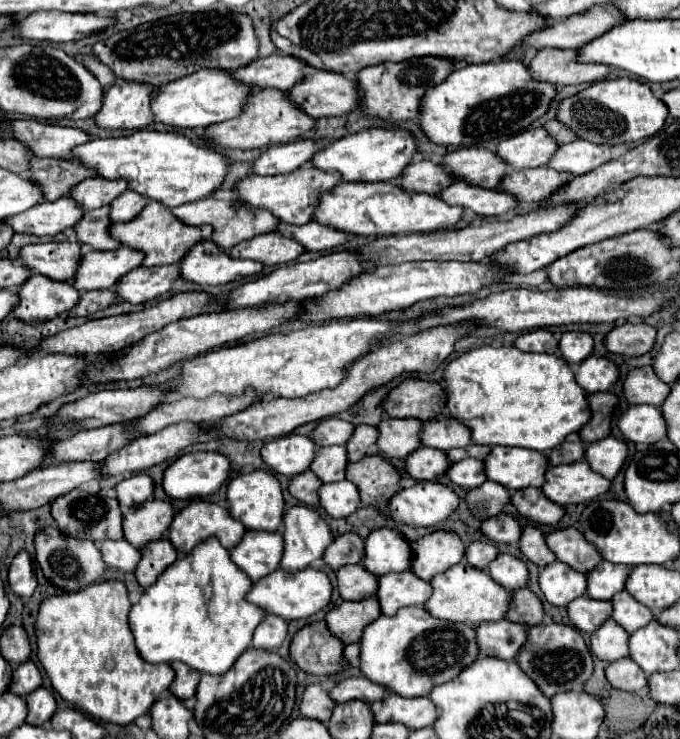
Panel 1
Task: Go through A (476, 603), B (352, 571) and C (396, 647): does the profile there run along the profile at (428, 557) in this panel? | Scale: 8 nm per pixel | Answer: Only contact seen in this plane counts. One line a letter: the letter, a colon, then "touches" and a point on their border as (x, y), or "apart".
A: touches (445, 570)
B: apart
C: apart

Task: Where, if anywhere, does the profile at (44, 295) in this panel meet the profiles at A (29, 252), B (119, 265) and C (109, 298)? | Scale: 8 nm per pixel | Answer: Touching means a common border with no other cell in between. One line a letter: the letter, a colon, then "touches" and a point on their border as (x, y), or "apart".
A: touches (50, 277)
B: touches (75, 286)
C: touches (74, 306)

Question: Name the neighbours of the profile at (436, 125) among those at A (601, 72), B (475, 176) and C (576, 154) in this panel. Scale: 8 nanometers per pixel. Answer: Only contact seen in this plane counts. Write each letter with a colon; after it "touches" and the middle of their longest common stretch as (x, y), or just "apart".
A: touches (540, 80)
B: touches (467, 146)
C: apart

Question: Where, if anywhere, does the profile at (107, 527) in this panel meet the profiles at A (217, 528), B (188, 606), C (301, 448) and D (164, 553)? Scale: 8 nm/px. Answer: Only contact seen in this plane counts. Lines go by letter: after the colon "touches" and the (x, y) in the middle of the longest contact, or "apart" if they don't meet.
A: apart
B: apart
C: apart
D: apart

